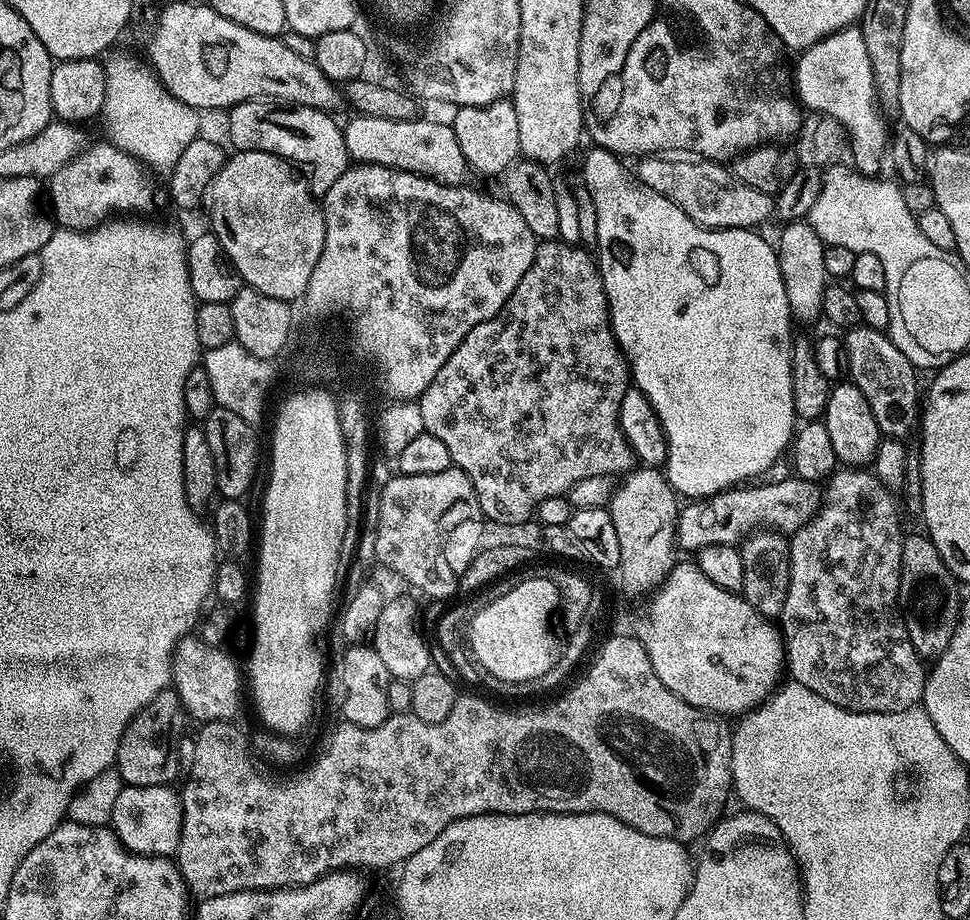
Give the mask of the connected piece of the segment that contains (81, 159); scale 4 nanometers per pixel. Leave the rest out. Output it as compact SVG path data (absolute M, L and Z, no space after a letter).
M111 142L103 143L89 143L47 181L47 195L52 195L50 212L59 227L86 232L109 219L115 213L112 211L134 208L149 200L152 188L140 161Z

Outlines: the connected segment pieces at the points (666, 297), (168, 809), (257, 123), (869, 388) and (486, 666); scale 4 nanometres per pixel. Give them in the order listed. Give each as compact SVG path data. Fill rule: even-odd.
M595 146L589 147L589 152L584 156L584 184L583 191L590 194L590 198L594 202L594 210L598 214L598 234L596 235L595 247L600 248L600 256L598 255L598 267L600 269L600 277L604 283L604 293L608 299L608 317L612 319L612 329L616 335L616 341L620 343L620 348L624 355L628 357L628 366L630 369L631 379L634 381L635 387L638 387L646 394L648 401L656 411L656 418L660 425L664 428L664 437L668 439L668 458L666 461L666 475L673 488L684 498L703 498L713 496L716 492L723 492L725 488L743 485L751 476L756 476L759 472L764 472L776 459L780 456L780 451L787 449L791 445L794 435L794 429L798 424L798 417L794 410L794 390L790 390L790 362L792 361L792 342L794 333L794 321L792 311L786 302L786 286L782 282L782 270L780 269L780 260L776 257L776 248L768 245L759 235L759 231L751 228L704 228L700 224L694 223L691 218L684 213L681 208L674 206L674 202L670 202L670 198L666 198L662 194L658 194L658 190L650 190L650 186L646 186L646 182L642 182L640 177L636 175L631 167L627 168L625 161L621 159L615 152L607 152L604 148Z
M167 784L158 786L125 786L118 794L110 827L124 847L140 856L171 857L178 850L182 834L180 792Z
M267 99L247 100L227 109L228 140L235 151L269 152L280 156L293 165L308 167L307 179L310 181L312 195L323 198L326 190L342 178L342 174L350 166L350 157L344 141L344 129L332 121L329 113L306 106L285 106L280 102L269 102Z
M849 328L843 342L848 347L848 376L851 383L866 394L866 402L870 402L870 410L874 410L874 422L878 422L881 437L907 441L917 431L922 415L922 392L916 389L917 369L881 329Z
M533 574L529 580L521 579L510 594L502 594L490 606L478 610L467 634L474 660L489 677L506 683L522 683L546 674L558 661L556 640L548 619L559 603L560 591L545 576Z

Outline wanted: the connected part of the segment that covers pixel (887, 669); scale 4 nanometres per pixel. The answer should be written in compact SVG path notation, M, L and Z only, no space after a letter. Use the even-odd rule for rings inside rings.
M844 466L832 473L826 484L826 503L821 507L819 515L791 533L788 549L790 550L790 586L786 590L786 602L778 617L778 627L784 637L784 655L786 672L795 683L806 686L806 690L814 690L814 694L822 694L826 702L834 702L834 706L842 706L851 712L901 712L907 708L917 707L924 699L924 682L926 664L916 653L904 628L901 613L896 613L896 604L900 600L900 563L902 562L902 531L900 532L900 516L896 513L898 500L893 493L882 486L875 471L865 470L860 466Z

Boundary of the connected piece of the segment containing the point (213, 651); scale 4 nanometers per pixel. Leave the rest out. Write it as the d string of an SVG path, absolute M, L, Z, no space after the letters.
M189 634L184 636L182 639L178 641L176 644L176 649L172 652L172 682L171 687L176 691L178 694L178 698L182 702L182 706L184 707L185 713L189 717L192 716L194 719L196 719L196 722L207 722L210 720L232 720L233 717L235 717L235 712L239 710L240 708L240 676L242 680L242 672L240 669L240 672L238 669L236 669L236 664L234 661L231 660L230 657L227 656L226 653L224 653L225 649L223 647L217 646L215 644L208 644L205 642L205 640L201 640L199 635L196 634Z

